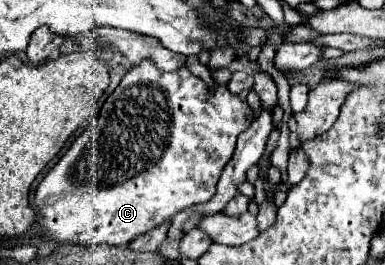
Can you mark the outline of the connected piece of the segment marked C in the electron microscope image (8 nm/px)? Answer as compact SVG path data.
M142 60L138 66L132 66L126 72L126 76L118 84L118 88L106 98L106 102L104 102L104 106L98 114L98 120L92 124L92 128L86 128L84 134L80 134L74 140L74 144L60 158L60 162L38 184L38 188L36 188L36 208L42 214L44 234L50 236L52 240L62 242L62 244L72 242L72 244L116 244L116 246L126 246L128 242L132 242L140 234L146 234L148 230L160 226L168 218L172 218L176 212L180 212L180 210L184 210L192 204L208 202L216 194L216 184L220 180L222 170L226 168L226 164L234 156L236 138L248 128L248 124L252 124L252 120L254 120L254 110L248 106L248 102L240 100L238 94L232 94L226 84L216 84L216 88L210 90L208 84L202 78L194 76L188 68L178 68L176 72L160 72L156 68L156 64L152 64L152 60Z

